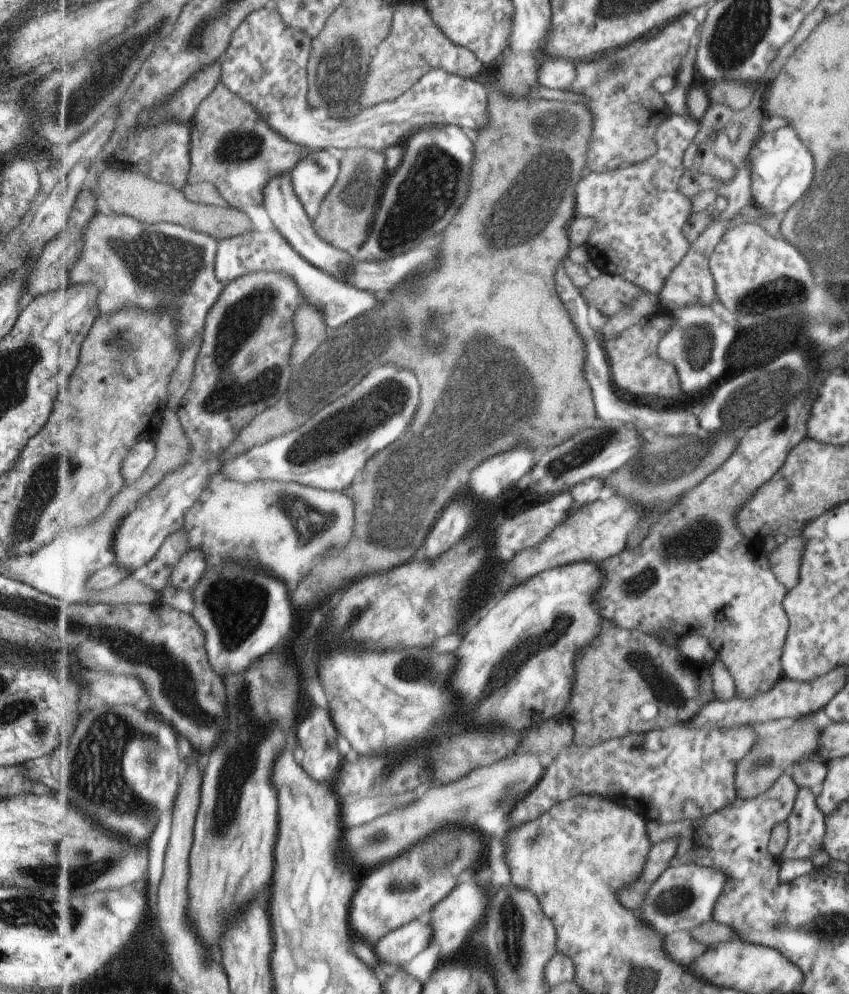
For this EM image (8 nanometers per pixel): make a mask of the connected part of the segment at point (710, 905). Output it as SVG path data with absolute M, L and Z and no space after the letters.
M681 865L680 867L669 867L652 885L644 896L642 909L635 910L635 914L643 923L648 923L655 931L663 933L666 937L675 931L690 931L714 918L714 908L722 896L727 876L724 872L711 867L700 867L697 865Z

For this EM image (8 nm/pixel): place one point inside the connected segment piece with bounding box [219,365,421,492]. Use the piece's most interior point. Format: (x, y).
(328, 452)

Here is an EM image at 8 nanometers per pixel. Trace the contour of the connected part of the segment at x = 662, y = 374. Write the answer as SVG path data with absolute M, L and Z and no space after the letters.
M659 300L657 312L651 313L641 323L628 328L616 339L604 342L604 348L611 367L612 379L619 388L618 392L626 397L647 398L647 396L659 396L667 400L675 400L681 396L681 382L677 384L677 368L663 360L659 352L660 340L672 328L671 310L663 306Z

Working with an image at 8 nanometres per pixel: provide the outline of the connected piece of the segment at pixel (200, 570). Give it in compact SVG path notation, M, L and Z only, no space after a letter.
M189 549L185 553L172 574L172 585L178 589L194 589L203 580L208 569L207 558L200 549Z

